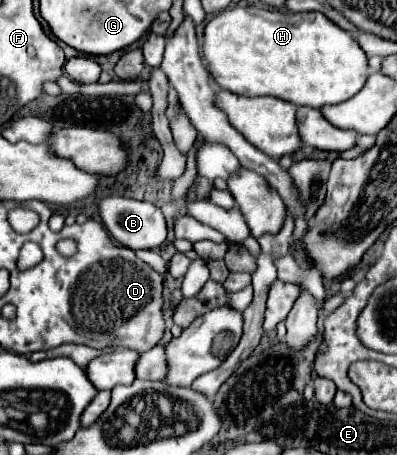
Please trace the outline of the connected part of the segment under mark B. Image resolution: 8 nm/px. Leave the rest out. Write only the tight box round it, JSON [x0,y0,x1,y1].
[99,196,167,250]

